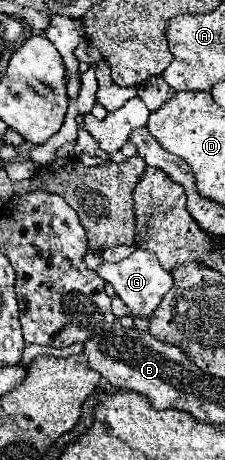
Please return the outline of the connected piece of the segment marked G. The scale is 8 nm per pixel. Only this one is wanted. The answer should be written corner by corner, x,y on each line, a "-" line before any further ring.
136,249
130,257
122,259
120,263
100,265
98,275
104,277
104,281
112,283
112,287
116,289
116,295
128,305
134,319
150,319
154,315
156,307
160,305
162,297
172,287
172,275
166,269
162,269
162,265
158,263
154,253
142,251
142,249

